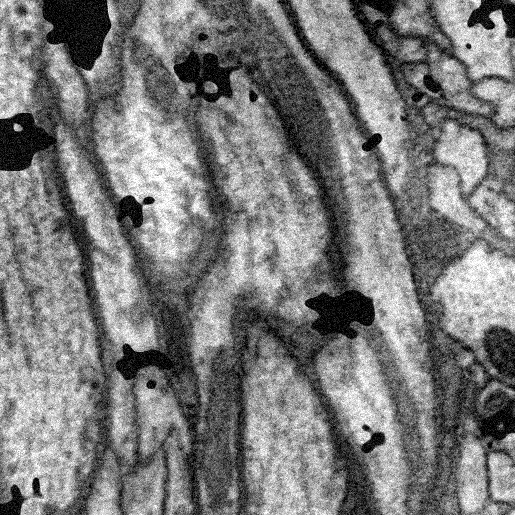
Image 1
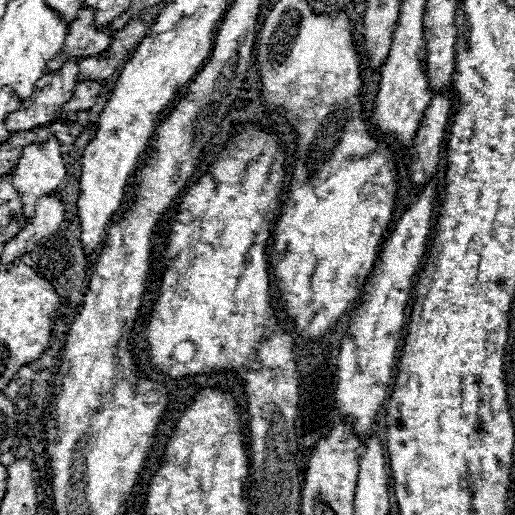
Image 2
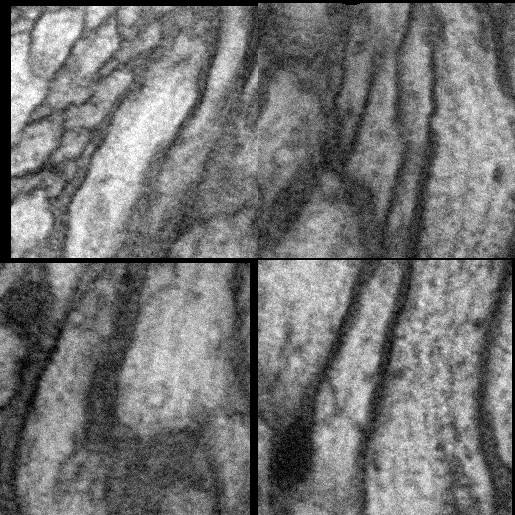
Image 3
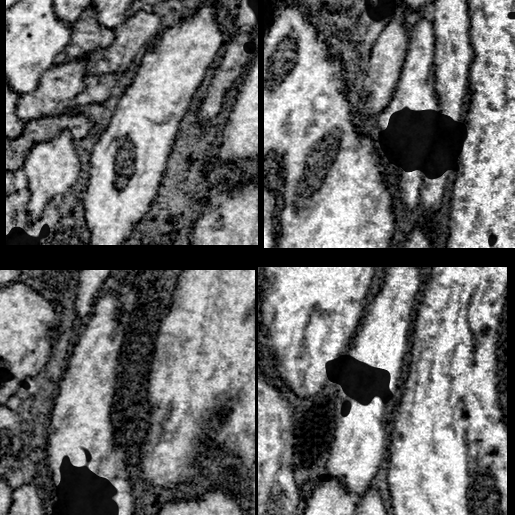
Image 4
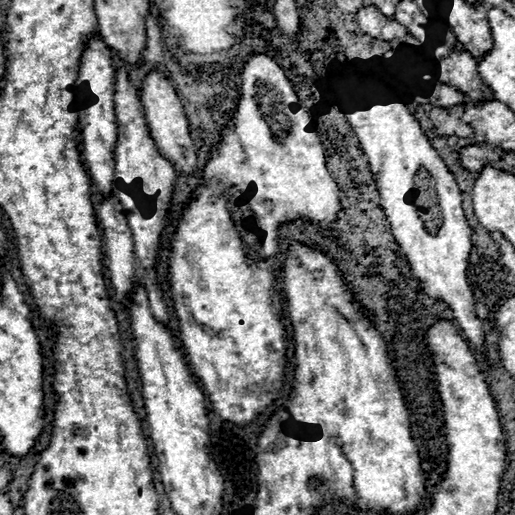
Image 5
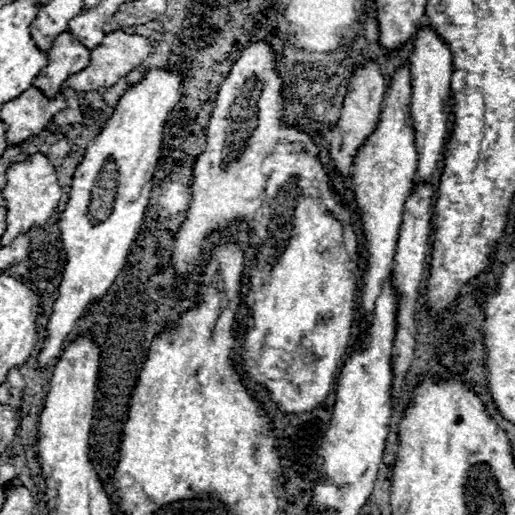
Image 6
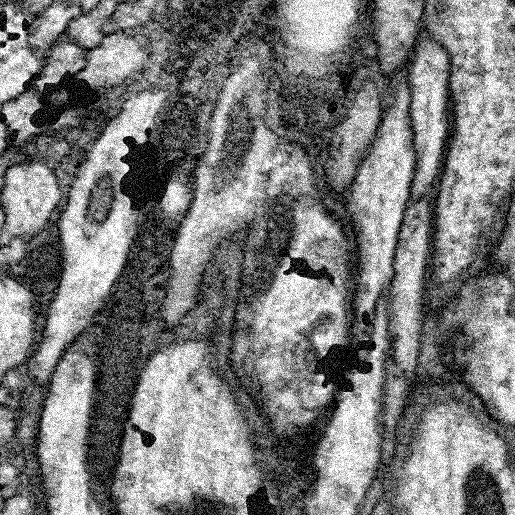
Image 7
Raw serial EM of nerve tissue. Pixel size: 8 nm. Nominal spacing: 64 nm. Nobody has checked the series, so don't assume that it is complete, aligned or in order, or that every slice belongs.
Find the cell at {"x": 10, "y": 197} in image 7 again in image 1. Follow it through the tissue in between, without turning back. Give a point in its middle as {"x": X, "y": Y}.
{"x": 459, "y": 147}

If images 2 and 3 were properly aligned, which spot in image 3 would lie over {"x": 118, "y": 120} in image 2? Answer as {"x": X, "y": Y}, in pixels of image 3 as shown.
{"x": 107, "y": 166}

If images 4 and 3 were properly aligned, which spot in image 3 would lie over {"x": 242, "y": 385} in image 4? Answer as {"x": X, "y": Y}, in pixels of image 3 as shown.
{"x": 207, "y": 418}

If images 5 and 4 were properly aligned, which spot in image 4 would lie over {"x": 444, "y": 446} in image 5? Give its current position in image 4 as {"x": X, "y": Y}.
{"x": 105, "y": 441}

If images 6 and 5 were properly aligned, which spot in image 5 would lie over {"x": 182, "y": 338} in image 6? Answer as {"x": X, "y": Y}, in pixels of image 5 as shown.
{"x": 357, "y": 358}

